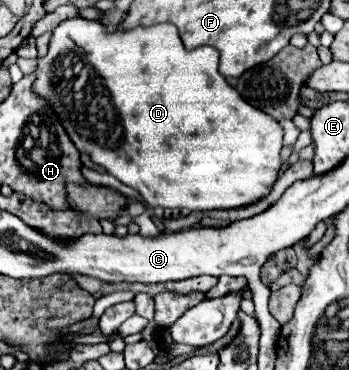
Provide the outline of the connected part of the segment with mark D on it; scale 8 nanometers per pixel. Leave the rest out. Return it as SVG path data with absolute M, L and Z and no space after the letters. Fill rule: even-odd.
M82 16L78 18L70 18L70 20L64 20L52 34L50 38L50 44L48 44L48 54L42 56L42 58L36 58L36 80L34 80L34 94L44 98L52 108L54 108L55 114L60 119L61 124L65 128L70 140L74 142L74 146L78 148L78 152L84 152L90 156L92 162L104 166L112 176L116 176L120 182L132 186L134 190L140 192L140 196L144 198L144 202L148 204L148 208L156 208L156 206L162 206L162 208L188 208L188 210L218 210L218 208L240 208L240 206L246 206L246 204L252 204L256 202L258 198L262 198L264 194L270 192L272 184L276 182L276 176L278 176L278 170L282 166L280 162L280 150L282 150L282 128L280 124L272 118L272 116L266 116L266 112L258 112L258 108L246 104L246 100L242 100L242 96L238 96L238 92L220 76L218 72L218 52L210 46L202 46L202 48L196 48L196 50L184 50L182 46L182 40L180 40L180 34L178 34L178 28L170 22L162 22L162 24L154 24L154 26L136 26L136 28L122 28L122 24L118 24L114 30L108 30L106 24L100 24L100 20L86 20ZM62 52L74 52L82 62L90 64L90 74L88 78L84 78L82 82L82 90L90 96L88 100L94 98L94 102L88 102L88 104L96 104L98 108L94 110L94 128L75 128L72 124L72 116L70 116L70 110L64 108L62 104L62 94L56 92L56 74L52 74L52 66L54 66L54 60L58 56L62 56Z

